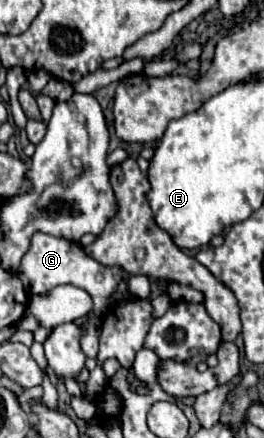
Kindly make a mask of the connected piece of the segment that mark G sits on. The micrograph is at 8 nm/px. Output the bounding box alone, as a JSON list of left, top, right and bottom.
[19,233,125,315]

